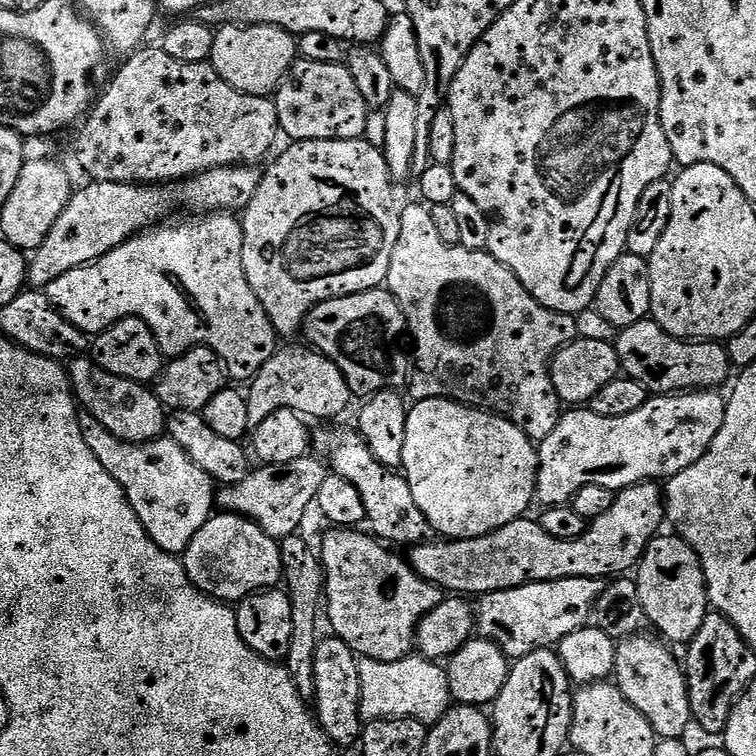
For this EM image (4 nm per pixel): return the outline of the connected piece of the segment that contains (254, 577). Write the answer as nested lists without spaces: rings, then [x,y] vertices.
[[[221,511],[213,514],[206,526],[202,526],[198,534],[194,534],[190,546],[182,553],[182,559],[192,585],[199,592],[221,602],[239,602],[247,596],[255,596],[258,592],[275,589],[282,580],[282,554],[278,540],[266,534],[262,526],[255,521],[233,512]]]

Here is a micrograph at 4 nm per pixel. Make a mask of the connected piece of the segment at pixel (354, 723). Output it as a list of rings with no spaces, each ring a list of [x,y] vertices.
[[[335,638],[321,639],[314,654],[314,715],[320,722],[320,729],[337,749],[344,750],[357,743],[362,731],[362,717],[359,710],[359,664],[355,652],[346,646],[346,642]]]

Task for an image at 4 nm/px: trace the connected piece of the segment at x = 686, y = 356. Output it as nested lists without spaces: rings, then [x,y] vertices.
[[[651,318],[619,329],[614,343],[623,375],[642,382],[649,394],[671,396],[689,390],[716,390],[721,387],[719,384],[729,383],[728,372],[733,371],[723,343],[682,340],[662,331]]]

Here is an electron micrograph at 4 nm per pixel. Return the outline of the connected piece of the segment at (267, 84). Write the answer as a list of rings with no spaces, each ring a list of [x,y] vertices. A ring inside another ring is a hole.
[[[229,24],[216,32],[211,65],[234,90],[251,96],[271,97],[298,59],[298,40],[278,26]]]

